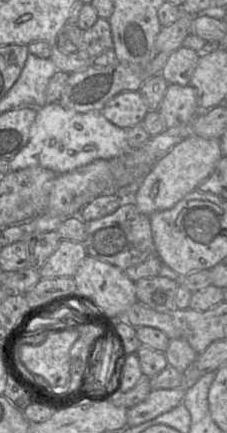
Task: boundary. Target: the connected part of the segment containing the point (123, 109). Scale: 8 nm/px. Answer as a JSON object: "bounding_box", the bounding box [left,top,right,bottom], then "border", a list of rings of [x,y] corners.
{"bounding_box":[101,91,149,129],"border":[[[124,91],[110,99],[101,112],[114,125],[129,129],[141,123],[149,111],[139,91]]]}

